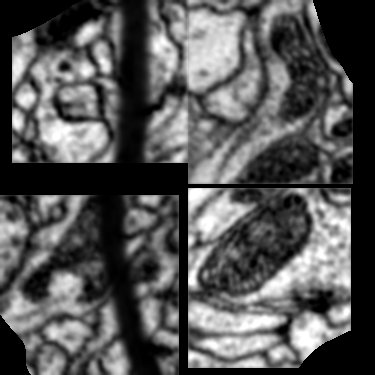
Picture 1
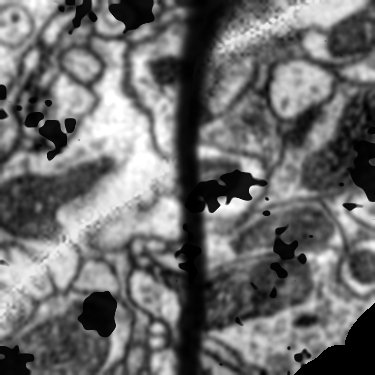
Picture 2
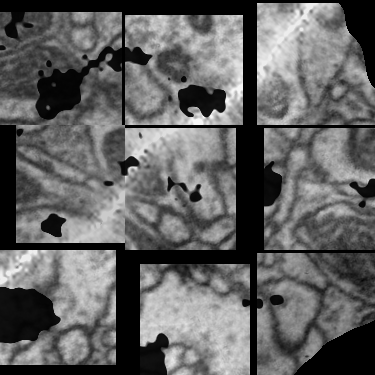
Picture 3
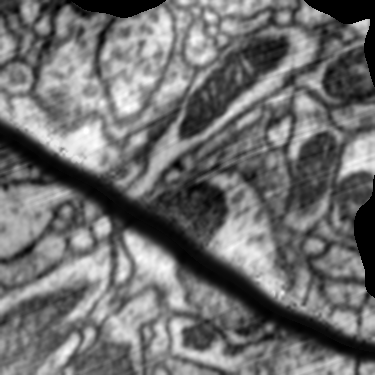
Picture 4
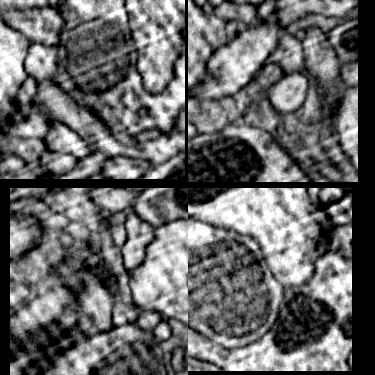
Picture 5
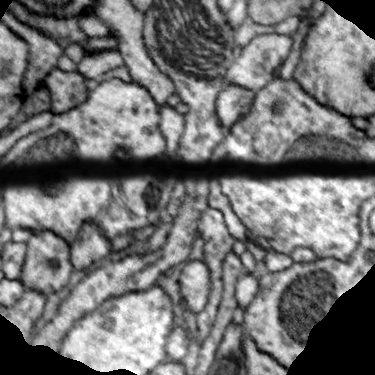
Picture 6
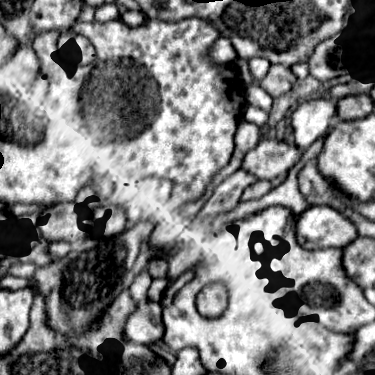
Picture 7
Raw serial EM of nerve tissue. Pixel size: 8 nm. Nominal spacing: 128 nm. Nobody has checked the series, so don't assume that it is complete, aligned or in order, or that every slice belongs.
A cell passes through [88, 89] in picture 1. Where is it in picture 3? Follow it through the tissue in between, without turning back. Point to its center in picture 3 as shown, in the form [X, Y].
[73, 346]

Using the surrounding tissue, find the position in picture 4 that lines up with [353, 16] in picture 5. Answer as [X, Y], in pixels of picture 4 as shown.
[344, 56]

